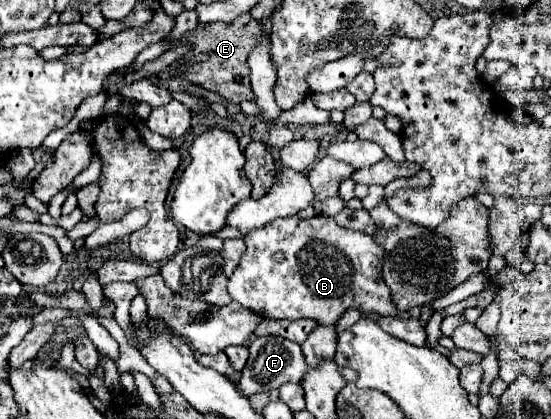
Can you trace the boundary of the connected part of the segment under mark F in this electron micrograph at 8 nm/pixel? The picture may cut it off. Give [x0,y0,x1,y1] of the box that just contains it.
[236,336,308,398]

